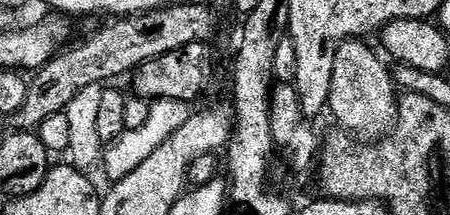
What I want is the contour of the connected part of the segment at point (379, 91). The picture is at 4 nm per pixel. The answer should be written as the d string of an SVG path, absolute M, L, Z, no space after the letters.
M348 41L340 43L334 48L333 57L333 85L329 89L329 115L336 119L338 126L342 130L358 137L363 141L375 141L390 132L395 126L397 114L397 88L392 72L387 71L385 64L379 60L380 52L374 51L371 47L366 47L363 41Z

